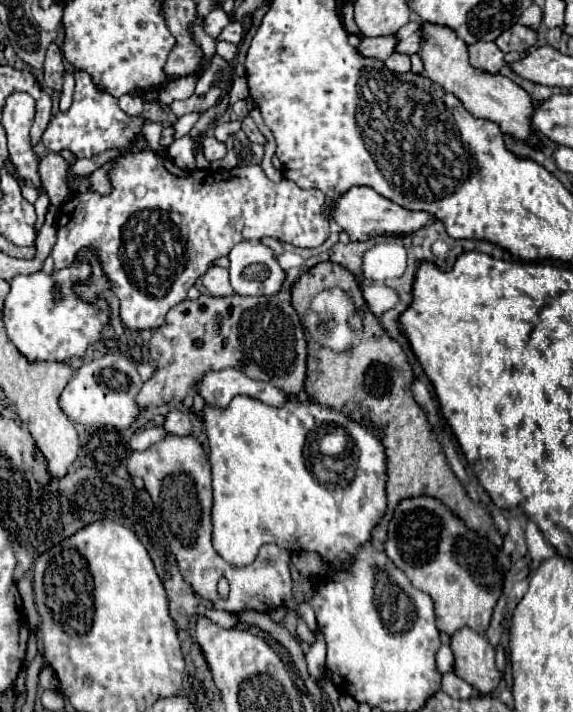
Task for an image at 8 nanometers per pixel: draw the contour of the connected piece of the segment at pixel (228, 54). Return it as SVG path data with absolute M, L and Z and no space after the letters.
M217 41L217 55L221 55L223 59L231 61L237 53L237 47L233 43L227 43L227 41Z

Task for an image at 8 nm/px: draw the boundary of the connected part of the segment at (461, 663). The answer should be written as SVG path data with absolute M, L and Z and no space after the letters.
M459 629L457 633L451 635L451 651L455 655L453 673L457 677L465 679L479 693L491 693L493 689L497 689L501 675L495 667L495 649L483 635L477 635L473 629Z

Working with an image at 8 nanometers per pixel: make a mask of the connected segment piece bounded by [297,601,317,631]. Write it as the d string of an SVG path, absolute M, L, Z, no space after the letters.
M305 601L297 603L297 615L299 615L299 619L303 619L309 625L311 631L317 629L317 621L315 621L315 615L313 615L313 609L309 603L305 603Z

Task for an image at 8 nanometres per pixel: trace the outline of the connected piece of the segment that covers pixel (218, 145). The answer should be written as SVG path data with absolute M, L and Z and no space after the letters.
M205 137L205 141L203 141L203 153L205 153L205 157L209 159L209 161L217 161L217 159L223 159L225 157L225 153L227 153L227 147L225 147L225 143L221 143L221 141L217 141L215 137Z

